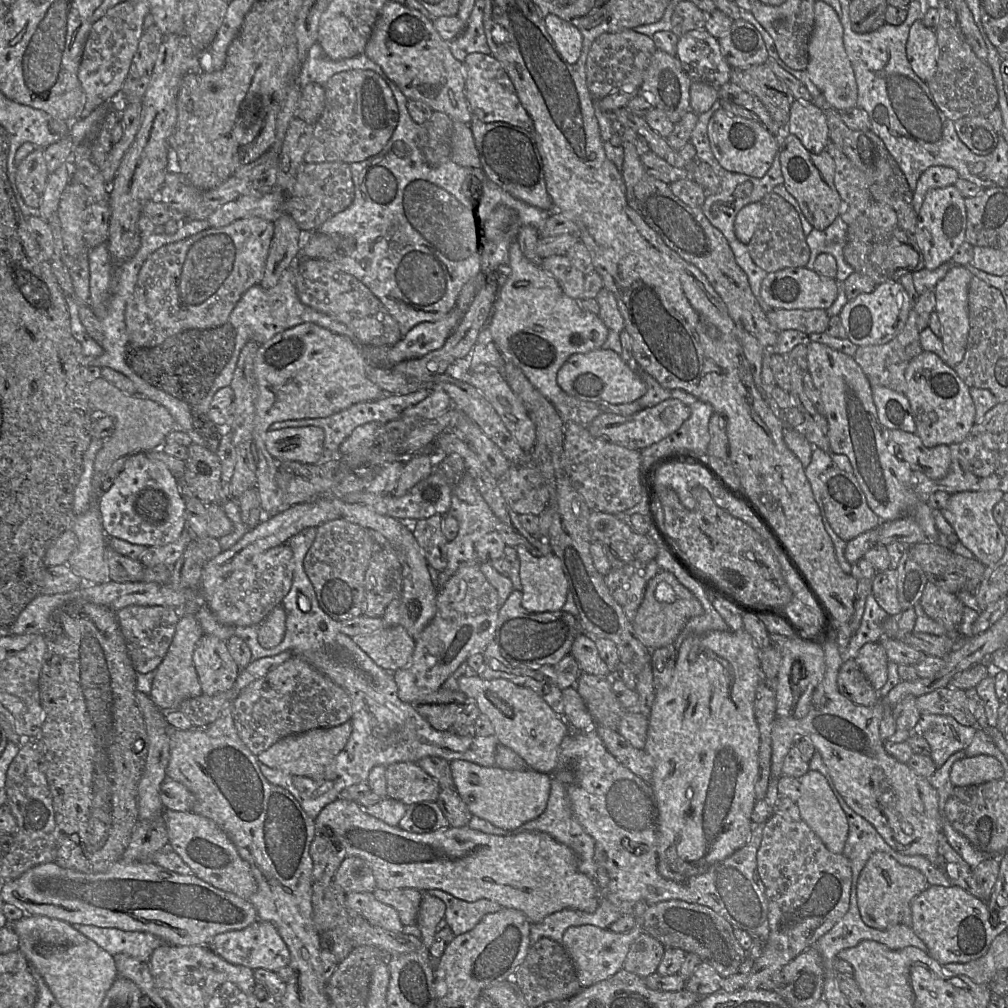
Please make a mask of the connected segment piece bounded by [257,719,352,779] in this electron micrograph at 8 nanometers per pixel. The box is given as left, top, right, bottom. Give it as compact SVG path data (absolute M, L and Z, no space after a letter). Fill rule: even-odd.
M351 719L331 728L316 728L304 733L284 737L257 755L265 766L295 776L318 779L332 759L345 747L352 732Z

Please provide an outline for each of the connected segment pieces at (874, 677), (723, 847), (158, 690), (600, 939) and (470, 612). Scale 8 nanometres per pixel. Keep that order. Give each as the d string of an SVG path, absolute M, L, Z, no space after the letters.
M881 641L864 644L855 659L873 688L879 691L887 681L889 663Z
M744 629L741 631L710 631L702 635L687 637L677 652L676 664L669 685L658 688L653 705L649 710L649 725L645 749L652 757L654 768L652 786L658 805L658 865L659 874L675 882L684 882L703 873L712 864L723 860L741 848L749 839L754 825L751 813L756 802L755 780L759 766L760 733L755 717L756 689L763 678L759 660L760 649Z
M181 612L172 642L162 662L155 670L151 691L148 694L155 705L163 712L175 710L182 701L202 693L193 662L193 652L203 634L204 632L195 614Z
M636 918L634 927L624 933L615 933L608 928L594 925L572 926L565 931L562 944L572 956L586 987L604 981L623 969L632 945L643 931L644 925L641 918Z
M479 560L462 564L437 592L435 616L415 639L410 663L392 673L401 701L412 704L437 691L463 662L473 654L483 653L494 640L500 602L496 589L481 572L480 565Z

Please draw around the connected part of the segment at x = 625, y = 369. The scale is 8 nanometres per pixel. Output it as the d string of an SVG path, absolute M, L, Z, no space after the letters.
M603 348L570 356L557 373L557 384L565 393L581 401L615 405L637 401L647 392L645 382L622 357Z

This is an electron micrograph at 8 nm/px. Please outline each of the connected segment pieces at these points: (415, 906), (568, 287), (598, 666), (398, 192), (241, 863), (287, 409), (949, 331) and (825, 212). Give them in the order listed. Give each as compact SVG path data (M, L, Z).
M403 888L395 890L376 889L373 891L374 897L381 903L394 908L404 927L413 927L416 925L417 915L423 898L422 892Z
M551 256L544 259L541 266L557 280L567 296L577 301L582 299L586 275L575 268L568 257Z
M582 632L575 638L570 653L583 673L600 676L613 675L606 662L601 658L596 641L586 633Z
M316 42L298 69L297 83L301 88L309 83L324 85L333 75L350 70L372 70L383 78L397 104L398 124L390 140L378 154L349 164L355 185L355 198L346 210L326 221L317 231L331 237L337 244L337 254L327 261L339 271L350 274L363 283L396 319L404 336L420 323L442 319L456 307L463 285L481 273L481 228L475 212L461 191L467 177L466 167L452 161L439 166L431 166L426 162L417 145L420 125L409 116L408 99L365 54L332 60Z
M170 809L163 810L168 836L168 848L191 868L193 875L212 886L248 900L257 884L249 864L239 855L228 836L207 817Z
M303 323L287 329L268 342L260 345L254 359L254 374L256 378L256 402L253 443L256 446L259 463L256 489L264 515L282 510L282 497L276 481L279 472L277 461L267 451L264 435L275 422L312 418L325 418L338 413L352 405L374 401L384 396L383 390L367 376L369 367L392 369L397 363L390 362L388 352L391 347L369 346L355 343L347 336L339 335L314 323Z
M953 264L945 277L934 288L935 312L942 326L941 341L947 356L946 364L951 368L963 360L967 348L969 333L968 288L973 276L966 266Z
M787 131L780 137L780 164L784 186L797 200L809 223L825 230L841 215L841 198L834 184L835 162L825 149L820 154L808 151L799 138Z

